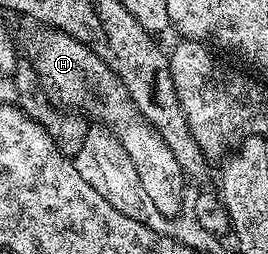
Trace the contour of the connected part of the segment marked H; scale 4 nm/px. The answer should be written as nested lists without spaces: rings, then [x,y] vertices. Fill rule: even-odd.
[[[44,27],[39,31],[41,33],[32,37],[27,57],[39,88],[69,101],[72,104],[69,106],[75,107],[81,114],[89,118],[97,117],[108,128],[105,130],[110,131],[111,136],[124,148],[126,155],[130,155],[130,163],[134,163],[140,180],[139,192],[144,192],[148,197],[157,197],[162,212],[179,214],[186,175],[178,167],[174,151],[170,151],[160,132],[140,114],[119,75],[93,49],[62,30]]]

